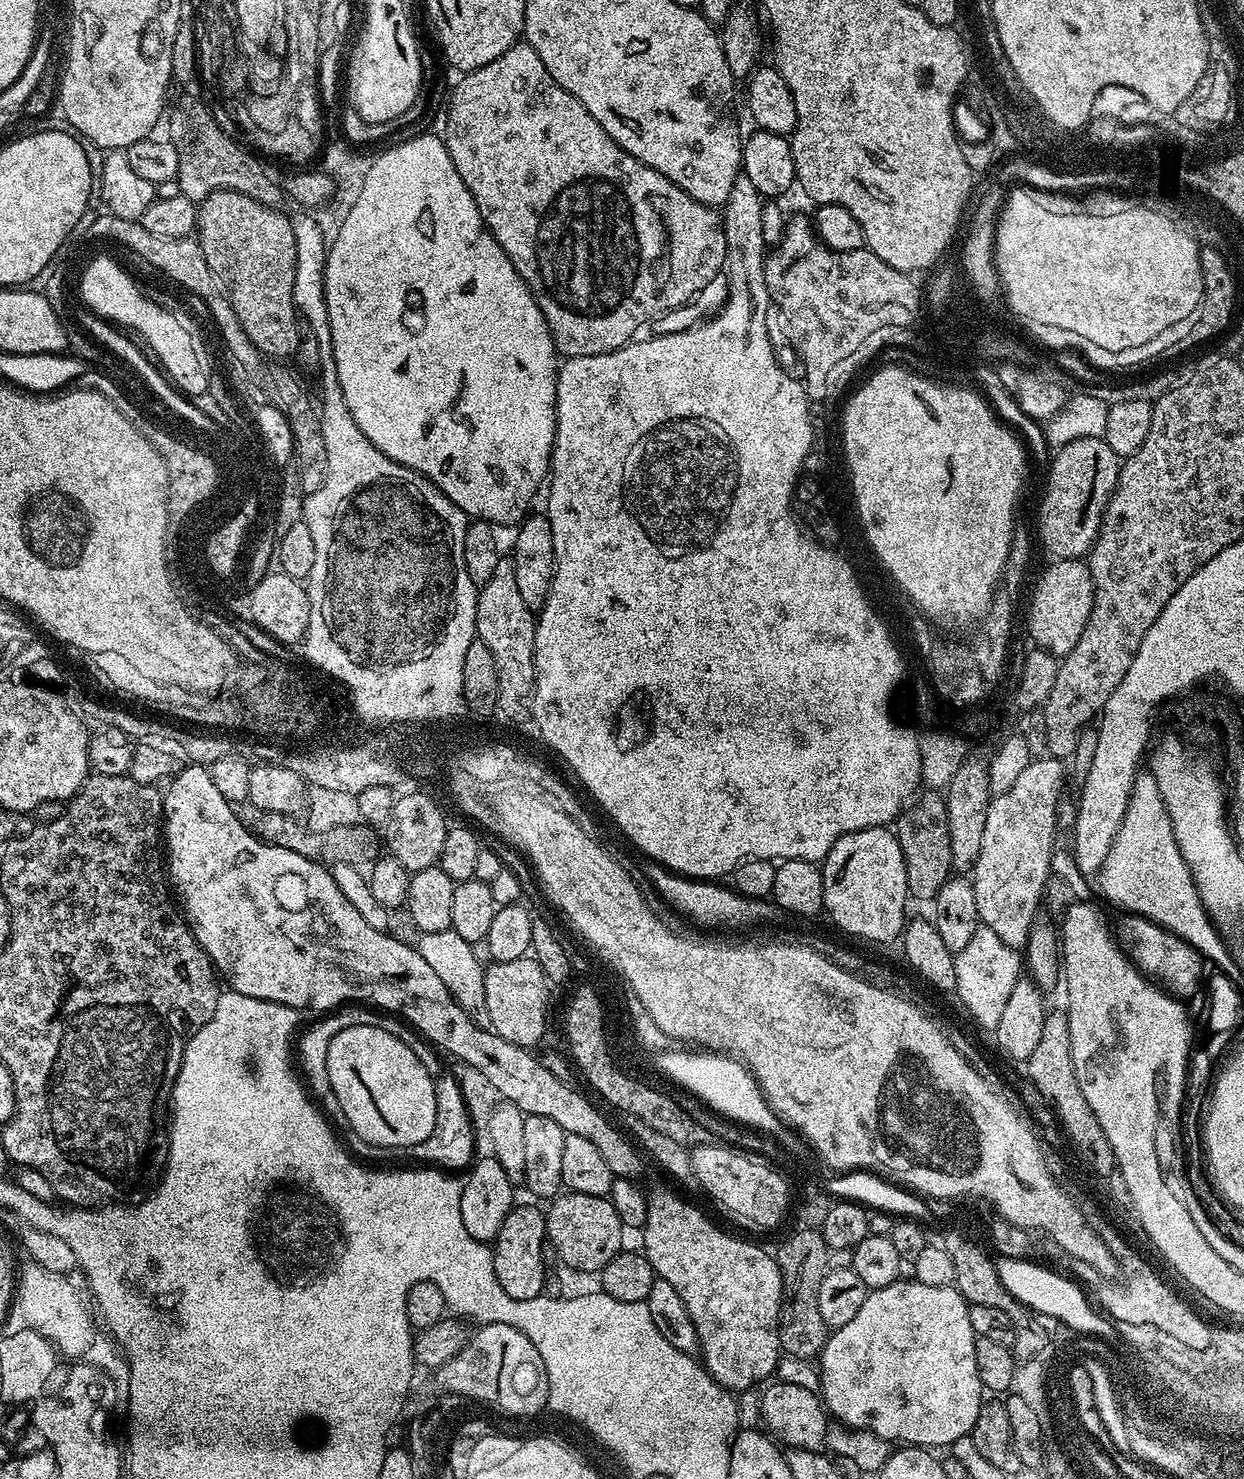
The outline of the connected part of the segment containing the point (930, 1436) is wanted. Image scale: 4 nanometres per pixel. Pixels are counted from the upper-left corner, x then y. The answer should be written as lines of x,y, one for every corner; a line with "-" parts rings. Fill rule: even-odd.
901,1278
895,1280
890,1286
877,1288
869,1291
866,1302
862,1304
862,1310
854,1314
846,1326
835,1329
829,1335
828,1341
824,1343
818,1357
820,1363
820,1388
819,1395
822,1397
824,1407
833,1417
836,1416
841,1425
846,1428
858,1428
866,1432
873,1432
889,1442
901,1440
899,1443
904,1446
932,1446
928,1444
952,1444
969,1435
978,1418
978,1410
982,1403
982,1389
978,1378
978,1362
974,1362
974,1346
976,1335
970,1326
970,1314
968,1313
969,1303
964,1299
959,1288
955,1286
928,1286
915,1278

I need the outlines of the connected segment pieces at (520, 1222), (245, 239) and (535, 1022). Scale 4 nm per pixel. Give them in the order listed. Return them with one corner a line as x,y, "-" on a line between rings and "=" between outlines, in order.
535,1204
513,1207
498,1230
492,1253
494,1274
500,1286
508,1286
504,1292
510,1294
510,1298
529,1300
545,1291
544,1248
546,1252
545,1213
=
217,190
199,201
194,229
202,254
206,254
206,262
216,274
220,273
227,280
224,291
234,306
234,314
238,314
242,330
246,330
246,338
250,338
250,342
254,342
254,346
258,346
258,350
269,358
295,357
302,339
302,332
296,329
298,309
292,297
295,280
294,228
289,217
283,216
280,211
279,207
263,204
241,192
=
531,955
501,964
489,963
484,970
484,1012
491,1031
508,1042
514,1042
519,1048
535,1049
535,1044
548,1032
548,991
550,985
542,966

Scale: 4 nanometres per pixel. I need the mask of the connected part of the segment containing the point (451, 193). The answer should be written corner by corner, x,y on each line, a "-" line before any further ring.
439,135
436,136
416,136
413,140
404,140
401,144
396,144
393,148
388,148
381,154
377,160
373,159
369,166
369,173
366,174
365,182
362,185
362,192
358,194
357,201
346,209
343,213
344,221
340,224
340,229
336,232
336,237
331,237
330,247
327,249
327,260
325,262
325,297
328,300
330,330
333,334
334,356
337,360
337,378
342,386
342,394
346,398
346,406
350,410
350,414
364,434
366,438
370,438
370,442
374,442
374,446
378,446
384,454
386,454
394,462
404,464
408,468
412,468
416,472
420,472
438,486
438,490
442,490
442,494
446,498
450,498
450,502
454,502
460,507
469,518
477,520
487,520
493,526
499,524
519,525
524,519
528,508
532,504
532,499
536,496
536,491
541,491
542,485
545,483
546,477
550,472
550,461
552,458
552,443
554,442
554,434
556,433
556,377
558,375
558,353
556,344
552,340
552,332
548,329
546,318
540,309
540,303
536,301
532,291
528,289
528,284
518,274
518,270
512,262
506,250
502,250
502,246
494,237
492,231
486,227
484,220
480,217
478,206
474,202
474,198
470,194
470,190
466,190
466,186
462,182
462,178
458,174
458,170
454,170
454,162
450,158
448,148
444,144
443,139

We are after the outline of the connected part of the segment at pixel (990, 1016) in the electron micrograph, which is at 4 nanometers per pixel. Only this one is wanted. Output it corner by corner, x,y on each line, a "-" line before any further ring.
980,925
970,938
969,945
958,952
955,960
956,996
974,1018
973,1023
988,1032
995,1031
1003,1007
1009,1001
1010,992
1022,972
1021,955
1011,946
998,938
990,928

